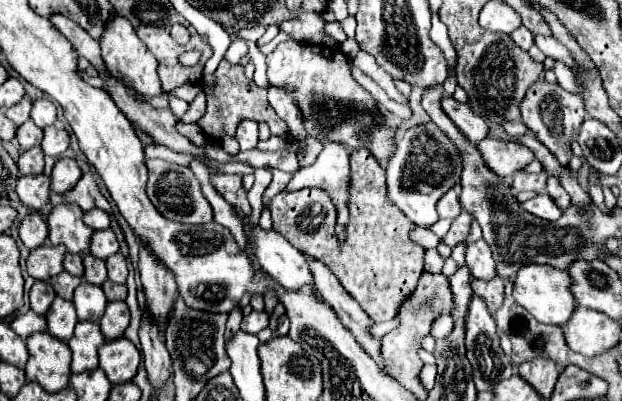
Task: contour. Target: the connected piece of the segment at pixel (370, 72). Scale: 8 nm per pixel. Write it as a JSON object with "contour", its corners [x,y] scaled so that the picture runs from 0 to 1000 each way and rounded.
{"contour":[[[577,127],[577,137],[574,137],[568,152],[571,152],[571,167],[577,167],[590,192],[596,192],[629,247],[635,247],[635,252],[654,262],[654,247],[635,222],[632,197],[603,157],[603,147],[596,147],[596,137],[584,137],[584,132]]]}

